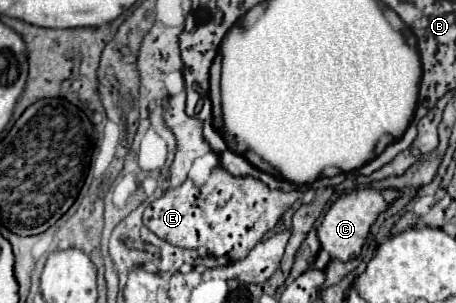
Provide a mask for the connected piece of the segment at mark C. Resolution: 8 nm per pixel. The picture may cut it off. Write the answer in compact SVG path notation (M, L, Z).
M356 189L352 193L340 195L324 215L324 221L318 229L318 239L322 243L322 249L328 251L332 259L334 257L338 257L340 261L354 259L356 255L360 255L362 245L366 243L366 237L376 217L386 209L388 209L388 203L384 201L382 193L376 189Z

